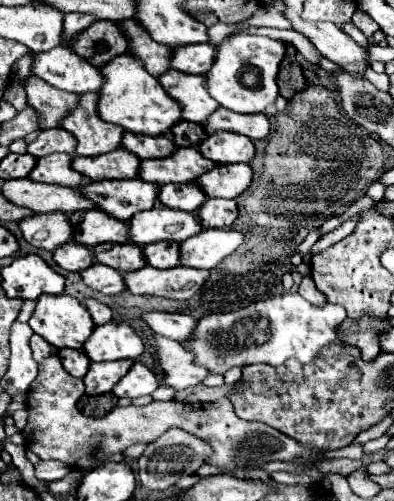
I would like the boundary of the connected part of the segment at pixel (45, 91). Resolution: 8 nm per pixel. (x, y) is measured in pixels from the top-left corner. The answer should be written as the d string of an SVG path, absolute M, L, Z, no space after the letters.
M30 76L26 80L24 90L28 96L28 106L34 108L40 116L38 124L42 130L56 128L60 118L64 118L64 114L68 114L78 104L76 94L60 92L58 88L44 84L44 80L40 80L36 76Z

